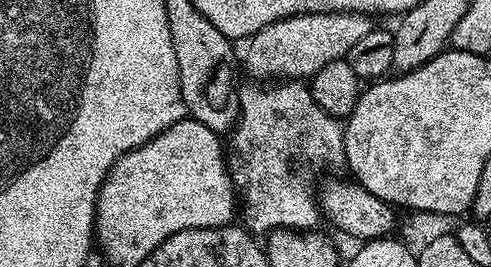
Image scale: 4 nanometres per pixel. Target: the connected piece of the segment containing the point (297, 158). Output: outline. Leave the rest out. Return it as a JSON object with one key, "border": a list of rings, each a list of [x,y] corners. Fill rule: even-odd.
{"border":[[[249,81],[240,92],[241,113],[227,139],[227,166],[229,180],[233,182],[239,200],[240,214],[245,214],[244,226],[257,237],[282,229],[307,231],[316,228],[320,224],[317,222],[323,219],[315,190],[317,174],[328,167],[340,168],[345,161],[342,120],[320,107],[312,91],[301,81]]]}

